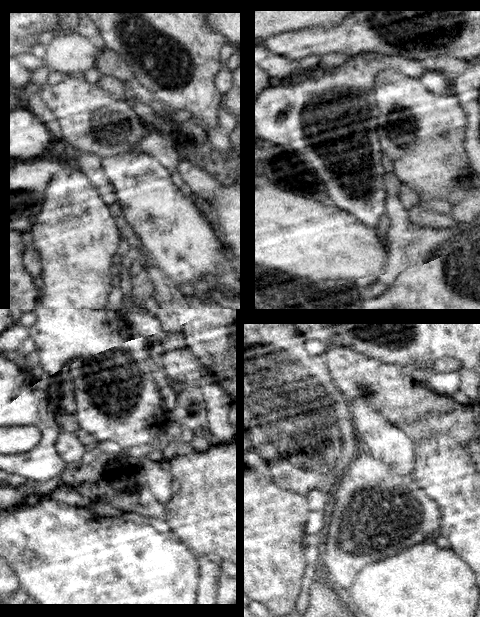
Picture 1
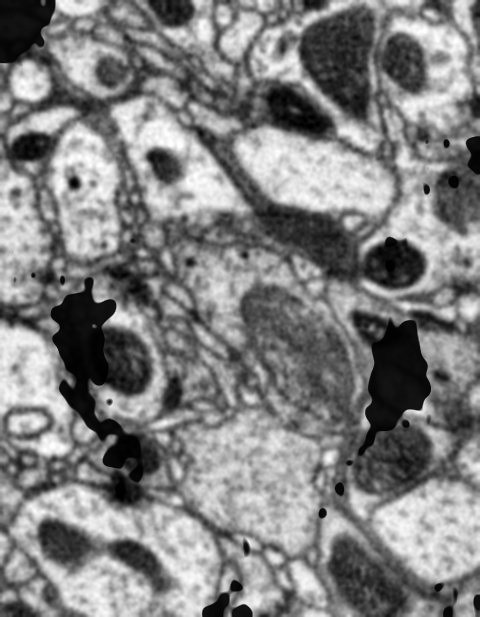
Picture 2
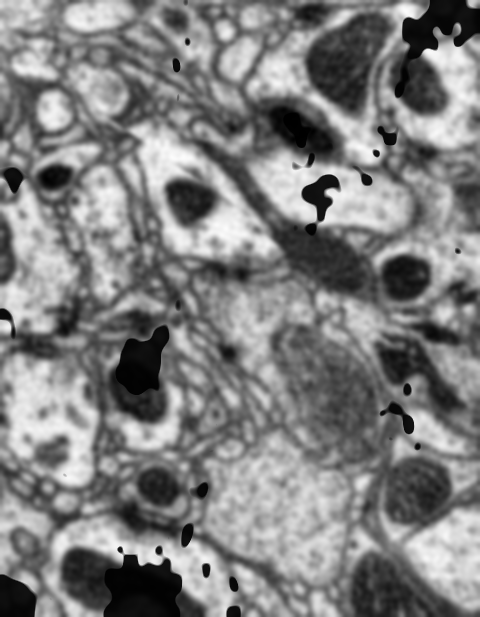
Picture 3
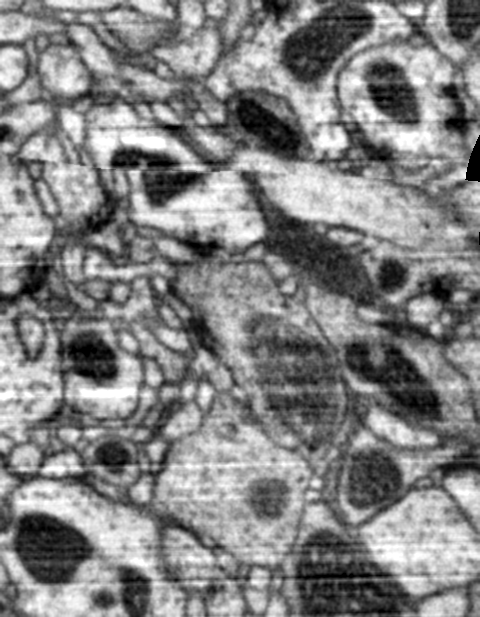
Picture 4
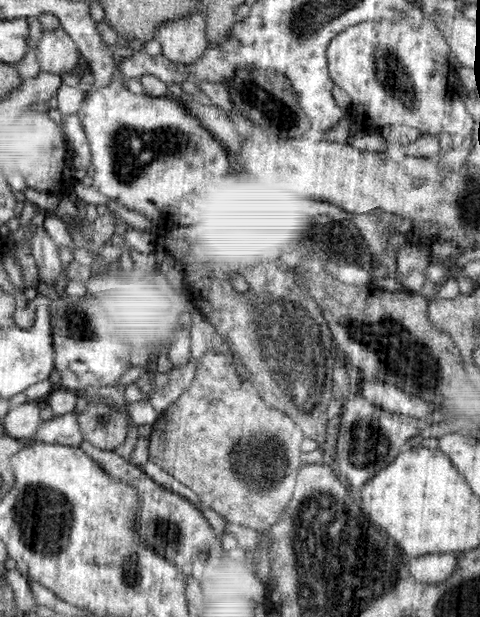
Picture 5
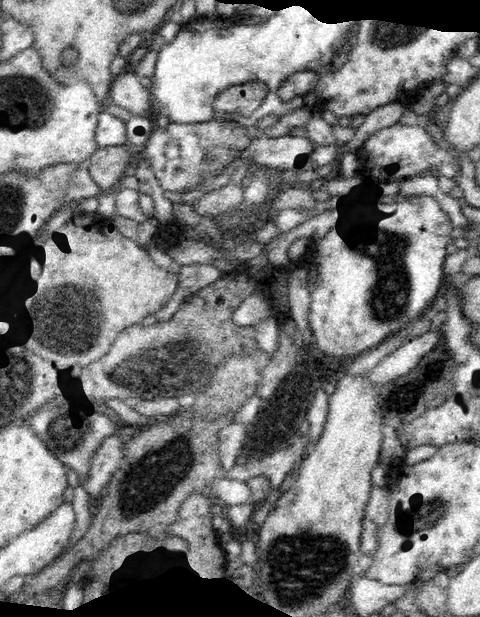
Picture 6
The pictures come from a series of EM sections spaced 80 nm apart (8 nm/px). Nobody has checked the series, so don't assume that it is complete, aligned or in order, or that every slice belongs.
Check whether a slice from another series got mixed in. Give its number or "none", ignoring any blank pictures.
none

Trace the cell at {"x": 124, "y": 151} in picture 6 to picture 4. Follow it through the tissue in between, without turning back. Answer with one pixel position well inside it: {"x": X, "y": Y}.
{"x": 115, "y": 459}

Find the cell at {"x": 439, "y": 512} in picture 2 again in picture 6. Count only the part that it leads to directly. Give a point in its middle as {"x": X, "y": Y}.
{"x": 6, "y": 489}

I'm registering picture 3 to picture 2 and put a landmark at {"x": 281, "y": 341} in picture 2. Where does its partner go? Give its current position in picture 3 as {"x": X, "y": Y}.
{"x": 304, "y": 371}

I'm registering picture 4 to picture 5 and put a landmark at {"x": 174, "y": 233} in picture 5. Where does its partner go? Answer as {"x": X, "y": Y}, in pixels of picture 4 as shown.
{"x": 207, "y": 262}

